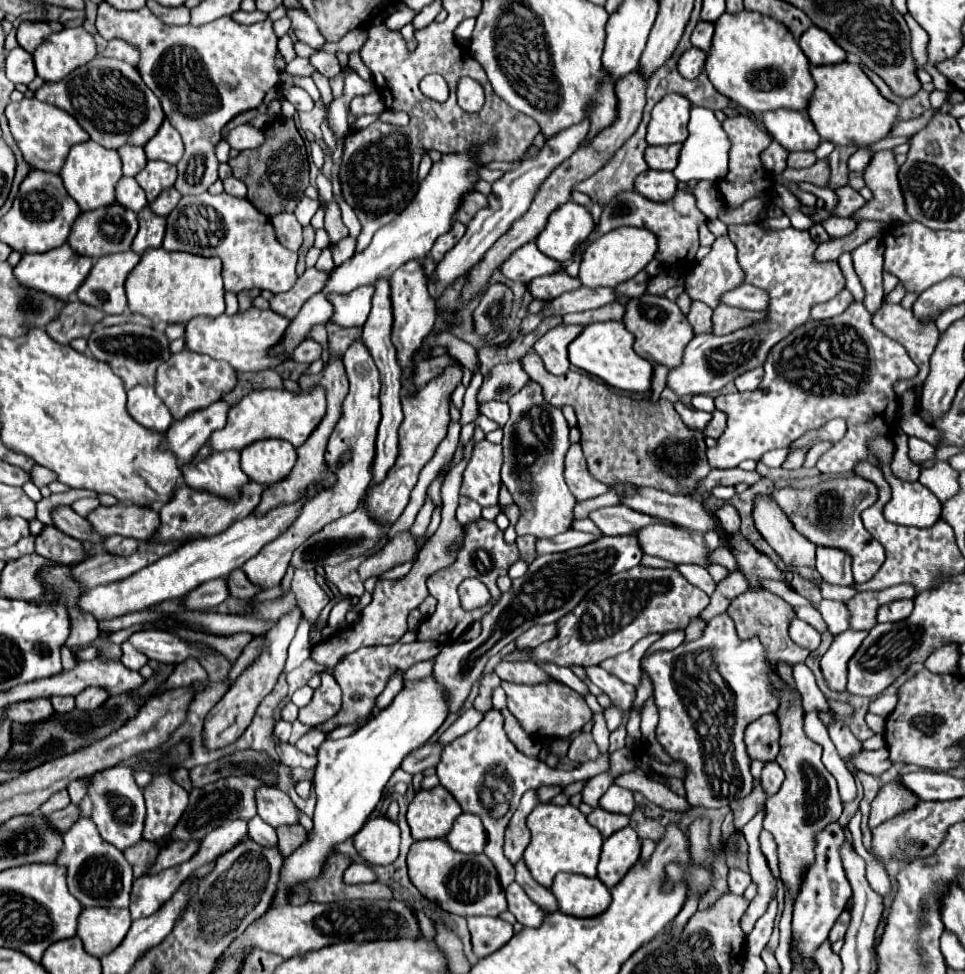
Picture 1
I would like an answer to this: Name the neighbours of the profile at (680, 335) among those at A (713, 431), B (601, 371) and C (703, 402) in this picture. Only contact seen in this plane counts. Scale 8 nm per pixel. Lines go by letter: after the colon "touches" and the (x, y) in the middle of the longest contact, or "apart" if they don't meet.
A: apart
B: touches (634, 343)
C: apart

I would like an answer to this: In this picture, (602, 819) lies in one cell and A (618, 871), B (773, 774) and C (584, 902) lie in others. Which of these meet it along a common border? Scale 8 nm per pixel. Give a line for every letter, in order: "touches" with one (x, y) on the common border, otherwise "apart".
A: touches (616, 831)
B: apart
C: apart

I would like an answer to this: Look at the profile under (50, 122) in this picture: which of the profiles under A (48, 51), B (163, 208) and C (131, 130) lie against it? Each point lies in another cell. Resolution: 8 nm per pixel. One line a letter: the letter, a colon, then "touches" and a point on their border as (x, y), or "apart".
A: apart
B: apart
C: touches (66, 112)

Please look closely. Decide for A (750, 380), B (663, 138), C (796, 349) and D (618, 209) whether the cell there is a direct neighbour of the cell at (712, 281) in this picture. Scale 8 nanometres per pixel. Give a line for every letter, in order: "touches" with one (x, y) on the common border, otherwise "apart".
A: apart
B: apart
C: apart
D: touches (691, 270)

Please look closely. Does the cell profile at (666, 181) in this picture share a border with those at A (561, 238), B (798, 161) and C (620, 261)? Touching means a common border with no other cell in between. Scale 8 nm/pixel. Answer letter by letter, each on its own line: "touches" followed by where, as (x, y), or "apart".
A: apart
B: apart
C: apart

